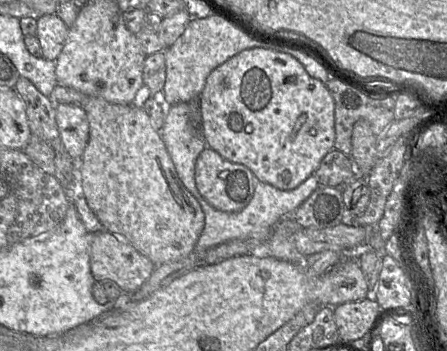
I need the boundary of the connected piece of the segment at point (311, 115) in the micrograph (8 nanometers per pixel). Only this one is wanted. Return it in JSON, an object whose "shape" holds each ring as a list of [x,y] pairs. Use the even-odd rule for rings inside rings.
{"shape":[[[251,48],[236,54],[210,73],[198,98],[198,106],[201,111],[206,146],[233,163],[245,165],[254,174],[256,179],[280,190],[291,190],[299,186],[316,171],[323,157],[330,150],[334,149],[335,124],[333,98],[324,83],[310,77],[304,67],[295,58],[286,53],[264,48]]]}

